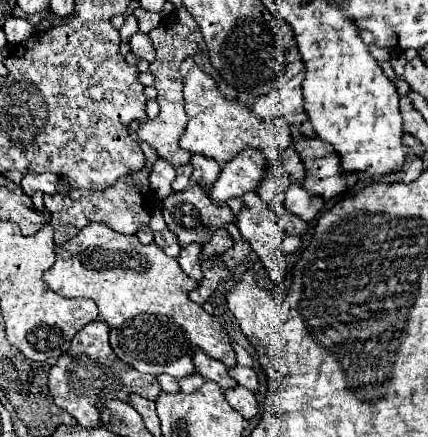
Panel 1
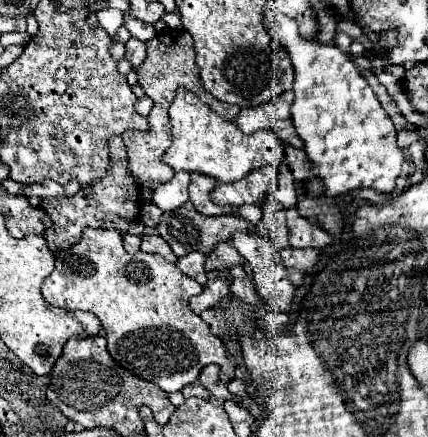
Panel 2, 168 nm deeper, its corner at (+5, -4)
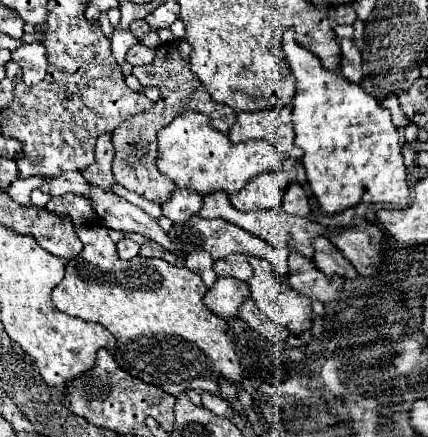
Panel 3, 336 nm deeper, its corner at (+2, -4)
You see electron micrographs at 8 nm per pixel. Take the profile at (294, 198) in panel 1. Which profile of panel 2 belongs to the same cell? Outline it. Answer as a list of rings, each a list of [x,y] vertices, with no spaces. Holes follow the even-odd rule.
[[[288,209],[286,211],[286,219],[288,219],[288,229],[290,229],[290,245],[292,247],[314,247],[314,249],[324,249],[328,245],[332,245],[332,237],[322,231],[320,225],[304,219],[298,215],[296,209]]]

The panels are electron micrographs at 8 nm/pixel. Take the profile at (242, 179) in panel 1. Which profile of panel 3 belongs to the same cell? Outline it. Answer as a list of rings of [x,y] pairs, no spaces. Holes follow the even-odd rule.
[[[265,171],[251,179],[247,187],[229,195],[229,201],[239,211],[257,211],[257,209],[271,209],[281,211],[285,189],[289,187],[291,179],[285,171]]]

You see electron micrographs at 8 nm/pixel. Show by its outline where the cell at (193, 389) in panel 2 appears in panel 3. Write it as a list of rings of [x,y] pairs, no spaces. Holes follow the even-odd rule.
[[[203,391],[203,393],[201,393],[201,401],[203,401],[203,405],[205,405],[209,411],[213,411],[215,415],[221,415],[221,417],[225,417],[225,413],[227,413],[227,409],[229,409],[229,405],[225,403],[225,399],[221,399],[221,397],[217,397],[217,395],[209,393],[209,391]]]

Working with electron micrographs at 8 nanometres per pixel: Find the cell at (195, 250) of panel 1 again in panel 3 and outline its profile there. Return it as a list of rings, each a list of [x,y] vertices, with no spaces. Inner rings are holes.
[[[197,251],[197,253],[187,255],[185,257],[185,267],[195,271],[207,283],[207,287],[211,287],[215,283],[215,279],[217,279],[217,275],[213,271],[213,259],[211,259],[211,255],[207,251]]]

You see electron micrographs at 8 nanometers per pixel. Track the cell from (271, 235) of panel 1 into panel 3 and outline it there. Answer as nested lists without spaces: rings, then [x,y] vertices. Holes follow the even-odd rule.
[[[247,255],[249,259],[249,265],[253,267],[253,277],[249,279],[249,289],[251,289],[251,297],[255,301],[255,305],[267,313],[267,317],[277,325],[277,323],[283,323],[285,327],[289,327],[291,333],[301,333],[305,329],[309,329],[309,321],[311,321],[311,299],[307,295],[301,295],[299,291],[295,291],[291,285],[287,285],[285,281],[281,281],[271,265],[261,259],[261,257],[255,257],[255,255]]]

